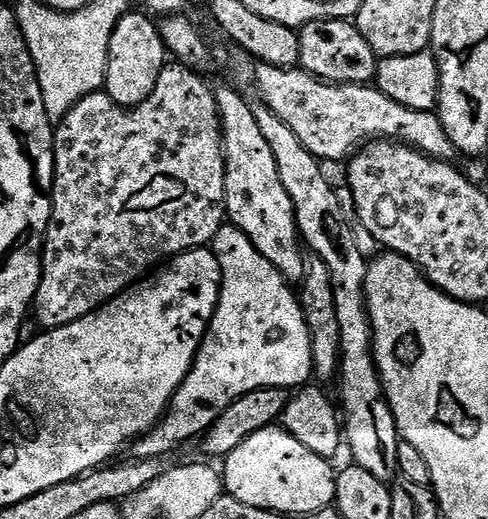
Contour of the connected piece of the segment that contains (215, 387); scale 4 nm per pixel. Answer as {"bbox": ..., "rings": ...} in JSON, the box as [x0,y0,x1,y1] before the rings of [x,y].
{"bbox":[131,225,313,457],"rings":[[[221,225],[216,238],[210,242],[210,248],[220,264],[220,302],[216,313],[208,322],[208,331],[196,353],[192,369],[173,395],[155,429],[148,430],[131,446],[132,457],[167,456],[171,449],[183,441],[207,433],[218,415],[222,415],[222,411],[226,411],[226,407],[230,407],[230,403],[234,403],[242,395],[255,389],[270,387],[292,391],[309,384],[313,376],[312,340],[293,286],[256,250],[254,243],[250,243],[250,239],[246,239],[244,232],[236,225]]]}

